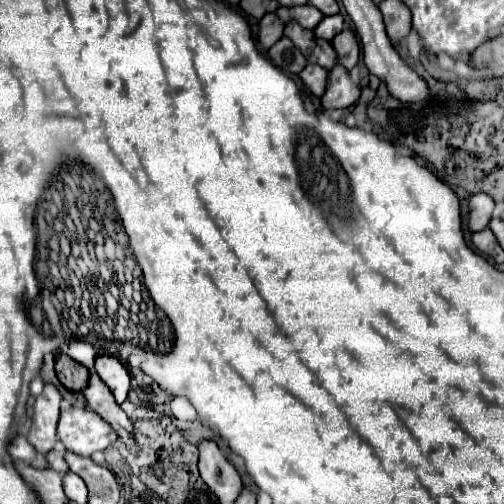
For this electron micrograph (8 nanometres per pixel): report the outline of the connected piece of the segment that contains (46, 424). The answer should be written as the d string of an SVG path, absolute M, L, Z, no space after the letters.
M46 384L42 396L38 396L34 402L32 426L26 438L40 454L48 454L50 450L54 450L58 442L56 424L58 424L58 414L60 414L60 400L62 396L56 390L56 386Z

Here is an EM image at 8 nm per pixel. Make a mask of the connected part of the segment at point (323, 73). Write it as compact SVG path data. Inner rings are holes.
M308 64L302 72L300 72L302 82L306 84L306 88L314 94L314 96L322 96L326 90L326 82L328 82L328 70L316 64Z

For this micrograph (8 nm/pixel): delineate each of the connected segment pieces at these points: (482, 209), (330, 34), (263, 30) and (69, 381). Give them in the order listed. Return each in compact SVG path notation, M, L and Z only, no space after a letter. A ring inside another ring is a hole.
M474 194L470 198L470 216L468 216L468 228L472 232L480 232L488 226L494 210L494 200L486 194Z
M336 14L336 16L324 16L314 32L316 32L318 38L332 40L340 30L342 30L342 16Z
M266 14L260 20L260 30L258 30L258 40L264 48L270 48L274 42L278 42L284 34L284 22L276 14Z
M62 354L56 358L56 376L60 380L60 384L70 390L70 392L80 392L86 388L90 372L88 368L84 368L82 364L78 364L76 360L72 360L70 356Z

